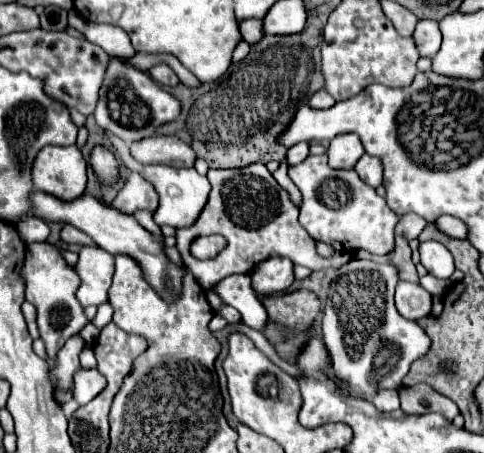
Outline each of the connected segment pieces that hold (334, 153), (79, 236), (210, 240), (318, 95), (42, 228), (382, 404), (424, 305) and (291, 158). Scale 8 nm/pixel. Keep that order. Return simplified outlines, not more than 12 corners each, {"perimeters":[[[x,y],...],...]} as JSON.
{"perimeters":[[[339,134],[327,156],[331,168],[353,168],[365,154],[357,134]],[[63,226],[61,240],[67,244],[97,246],[91,236],[75,226]],[[201,236],[191,244],[197,258],[211,258],[225,246],[221,236]],[[325,90],[315,92],[309,106],[323,110],[335,104]],[[25,218],[15,228],[25,244],[45,242],[49,226]],[[379,390],[371,402],[381,412],[399,408],[397,390]],[[399,282],[395,306],[405,318],[431,312],[431,294],[421,284]],[[309,142],[289,148],[289,166],[303,162],[309,156]]]}

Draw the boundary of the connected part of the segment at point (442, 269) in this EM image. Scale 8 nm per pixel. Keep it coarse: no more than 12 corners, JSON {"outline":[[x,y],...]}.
{"outline":[[421,242],[421,264],[435,278],[451,278],[451,252],[439,242]]}

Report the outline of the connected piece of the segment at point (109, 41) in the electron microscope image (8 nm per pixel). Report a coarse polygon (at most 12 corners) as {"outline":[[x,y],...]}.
{"outline":[[69,10],[67,26],[113,58],[137,54],[117,26],[89,22]]}

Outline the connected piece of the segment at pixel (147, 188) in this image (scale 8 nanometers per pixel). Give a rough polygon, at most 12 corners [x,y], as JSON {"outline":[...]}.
{"outline":[[131,172],[111,206],[125,214],[155,212],[153,184]]}

